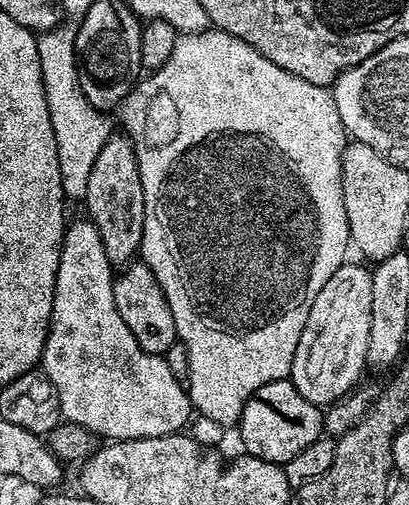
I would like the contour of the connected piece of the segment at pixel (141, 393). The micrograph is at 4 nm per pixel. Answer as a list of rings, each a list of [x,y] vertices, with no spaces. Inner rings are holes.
[[[87,219],[73,225],[71,222],[64,230],[64,242],[60,248],[52,318],[42,358],[43,373],[57,388],[62,418],[86,427],[97,438],[112,441],[168,437],[172,433],[180,433],[188,416],[194,413],[188,390],[170,371],[161,354],[146,352],[138,339],[130,335],[130,327],[126,327],[114,303],[113,280],[114,266],[106,255],[106,247],[102,247],[98,227]]]

